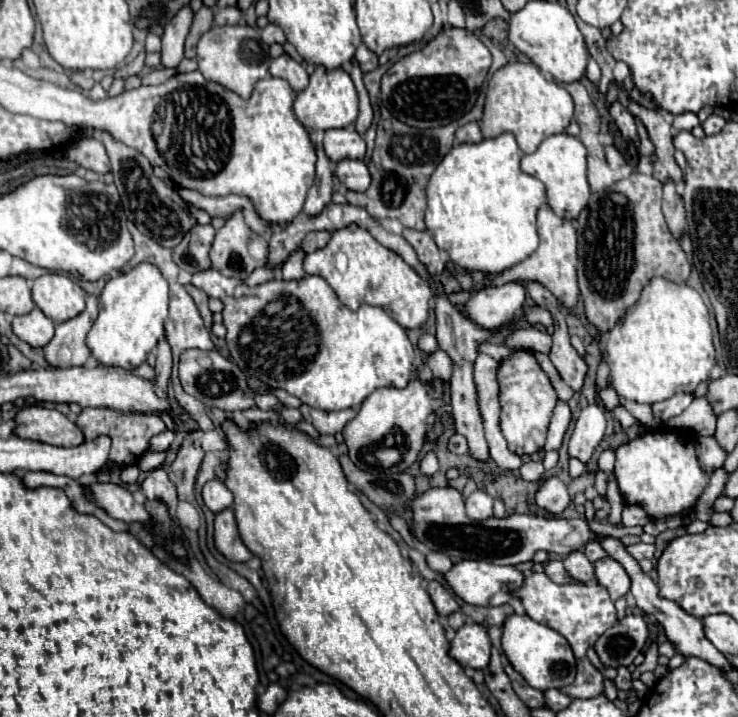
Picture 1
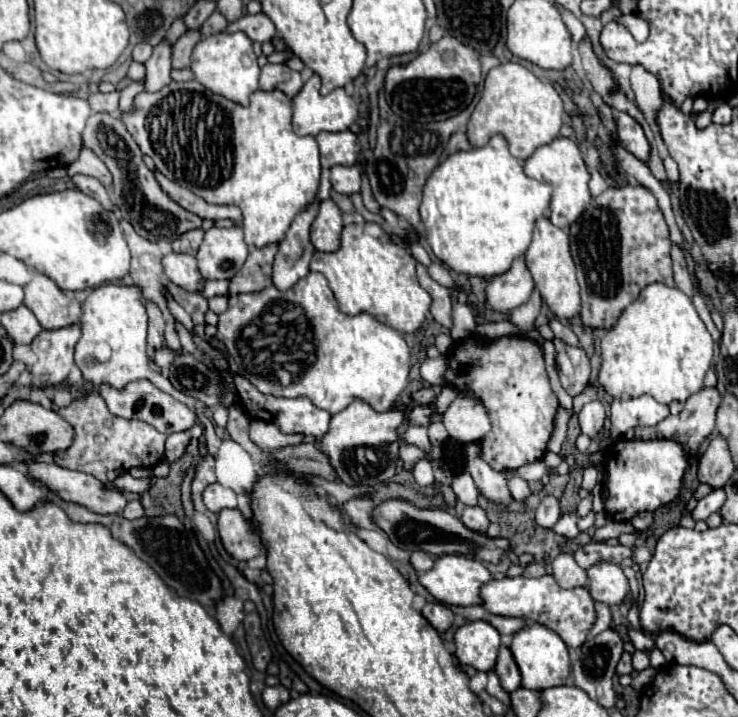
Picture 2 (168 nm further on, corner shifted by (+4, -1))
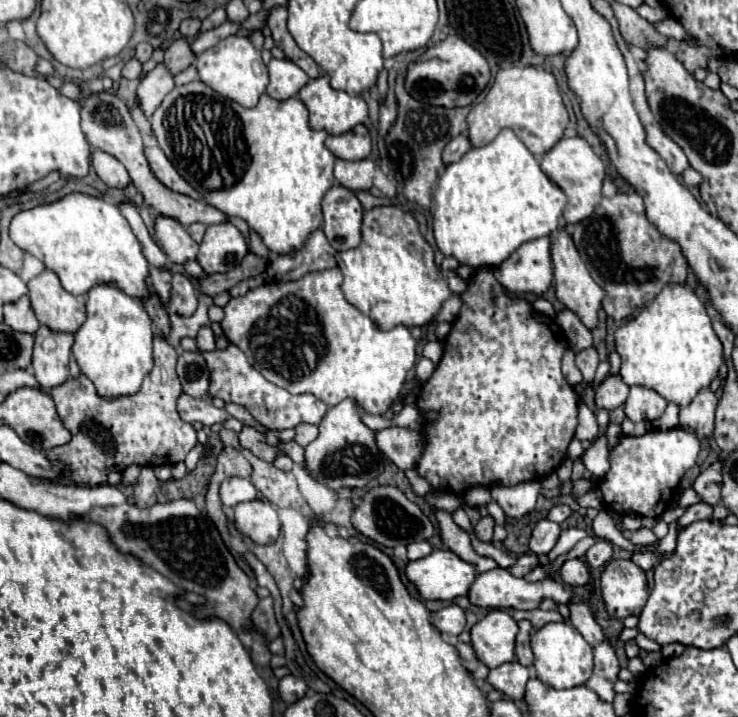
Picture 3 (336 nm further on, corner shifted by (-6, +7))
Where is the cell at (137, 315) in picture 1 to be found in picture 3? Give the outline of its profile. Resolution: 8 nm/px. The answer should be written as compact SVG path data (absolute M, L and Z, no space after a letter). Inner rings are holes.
M96 285L88 291L86 323L76 331L72 353L82 373L92 379L100 395L132 395L154 367L152 321L138 297L126 295L114 285Z

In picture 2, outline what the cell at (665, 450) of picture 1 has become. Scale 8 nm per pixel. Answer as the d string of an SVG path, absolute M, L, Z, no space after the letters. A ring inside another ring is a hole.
M672 439L654 441L618 441L604 463L606 497L604 511L614 521L630 521L642 511L654 513L658 507L672 503L678 497L686 471L684 449Z

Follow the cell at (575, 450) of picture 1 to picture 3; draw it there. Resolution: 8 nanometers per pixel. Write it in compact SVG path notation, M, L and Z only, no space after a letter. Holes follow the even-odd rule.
M614 375L606 381L602 381L596 389L596 409L614 411L620 407L628 397L628 385L622 383L620 375Z

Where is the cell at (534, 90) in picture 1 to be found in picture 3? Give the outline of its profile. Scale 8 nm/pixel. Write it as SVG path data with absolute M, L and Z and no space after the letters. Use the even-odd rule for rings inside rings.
M512 65L500 69L484 101L478 103L468 113L468 137L474 147L492 143L492 139L500 133L500 129L510 127L512 131L516 131L518 139L538 157L554 147L554 143L564 135L566 125L568 125L568 111L554 75L534 65L526 67Z

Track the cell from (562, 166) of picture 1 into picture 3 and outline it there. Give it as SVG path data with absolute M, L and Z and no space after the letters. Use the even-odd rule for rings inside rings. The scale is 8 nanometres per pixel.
M562 137L544 157L540 163L542 171L566 193L568 205L564 207L564 219L566 223L578 223L580 219L586 219L592 215L596 203L602 199L602 181L604 181L604 163L602 159L592 151L586 139L582 137Z

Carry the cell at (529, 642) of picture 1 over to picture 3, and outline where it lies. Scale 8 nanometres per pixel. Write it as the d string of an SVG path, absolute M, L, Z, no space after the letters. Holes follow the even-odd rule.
M570 621L548 623L542 629L534 631L530 637L530 647L534 653L534 667L538 679L554 689L584 685L592 675L592 647L584 641L576 627L572 627Z

